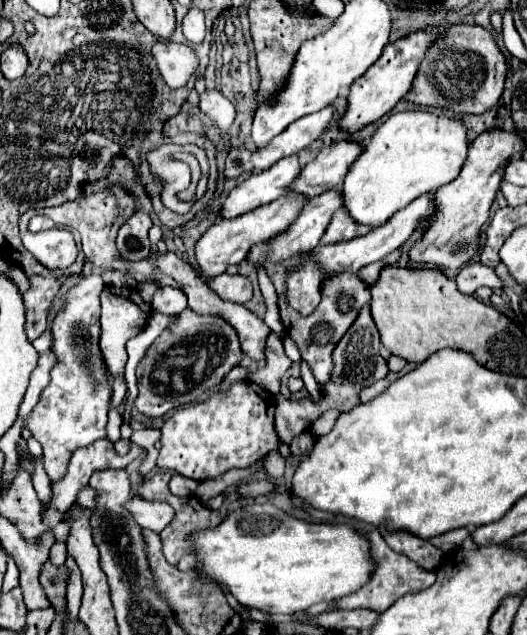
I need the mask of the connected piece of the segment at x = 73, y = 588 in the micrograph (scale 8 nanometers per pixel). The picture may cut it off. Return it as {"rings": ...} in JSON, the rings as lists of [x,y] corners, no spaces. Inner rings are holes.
{"rings":[[[67,555],[65,566],[70,572],[66,594],[68,613],[70,617],[76,618],[81,605],[83,592],[81,572],[78,569],[75,560],[69,555]]]}

